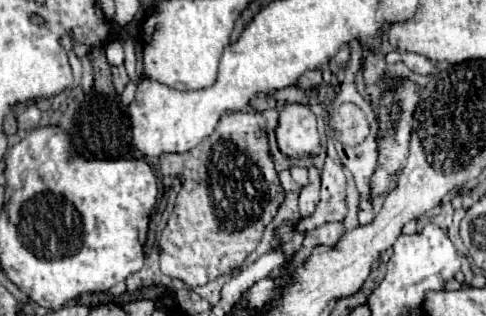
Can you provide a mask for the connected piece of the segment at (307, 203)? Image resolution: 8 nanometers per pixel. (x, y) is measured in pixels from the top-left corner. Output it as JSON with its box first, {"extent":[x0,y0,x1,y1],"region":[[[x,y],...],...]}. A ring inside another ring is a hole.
{"extent":[298,170,320,218],"region":[[[308,170],[310,174],[310,184],[306,188],[302,188],[300,198],[298,198],[298,206],[300,206],[300,218],[308,218],[314,214],[316,204],[320,202],[320,174],[318,170]]]}

